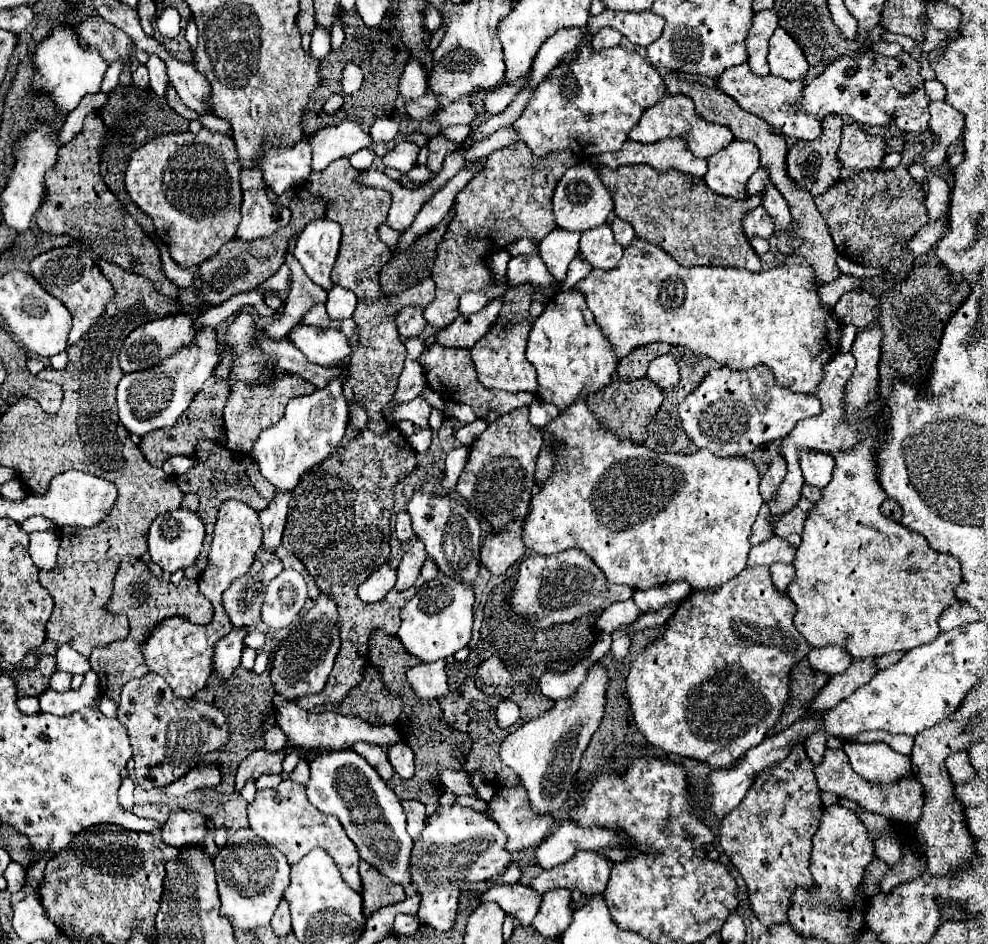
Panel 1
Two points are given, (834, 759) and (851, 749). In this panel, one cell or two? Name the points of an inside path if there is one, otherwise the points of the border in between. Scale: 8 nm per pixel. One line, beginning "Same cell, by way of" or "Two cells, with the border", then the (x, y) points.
Two cells, with the border (842, 748), (849, 757), (853, 770), (866, 781), (888, 784), (910, 776), (913, 773)

